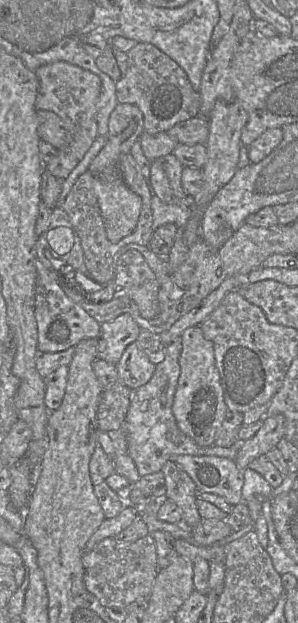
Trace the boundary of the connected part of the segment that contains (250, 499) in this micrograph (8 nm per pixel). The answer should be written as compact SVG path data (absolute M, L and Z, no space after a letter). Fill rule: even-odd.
M249 467L243 470L243 477L242 502L248 506L255 525L262 514L262 504L271 498L273 488L261 474Z

